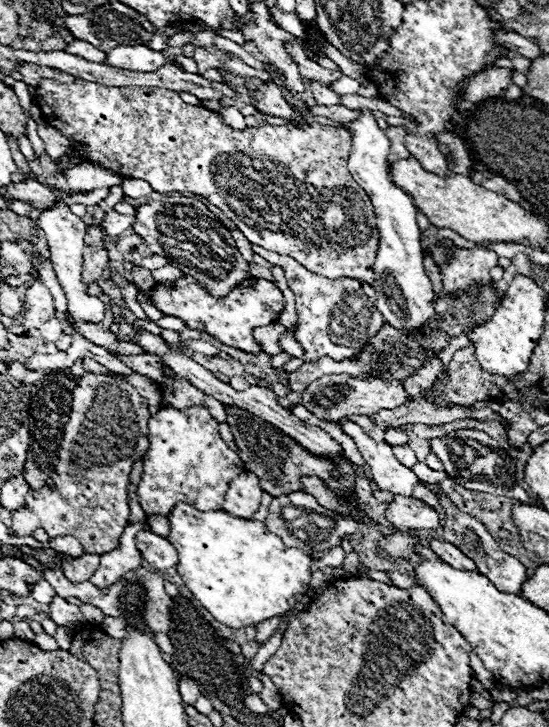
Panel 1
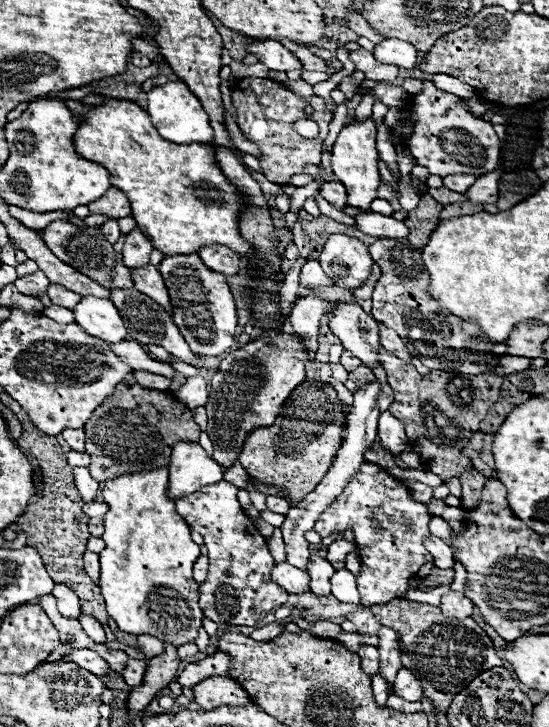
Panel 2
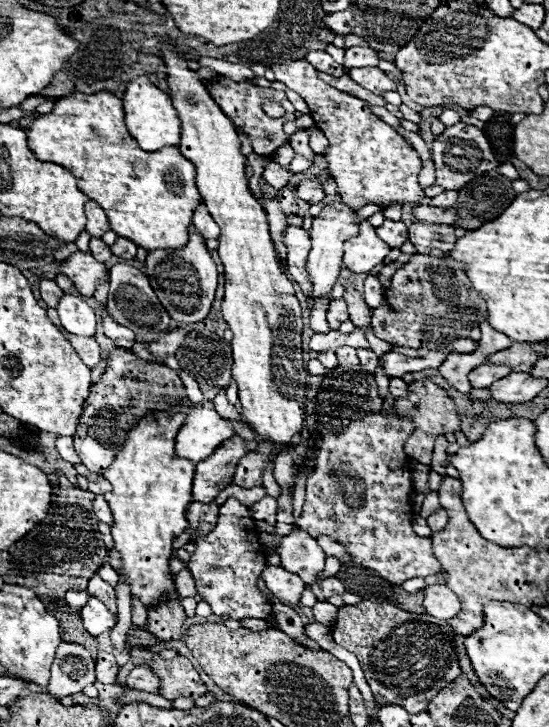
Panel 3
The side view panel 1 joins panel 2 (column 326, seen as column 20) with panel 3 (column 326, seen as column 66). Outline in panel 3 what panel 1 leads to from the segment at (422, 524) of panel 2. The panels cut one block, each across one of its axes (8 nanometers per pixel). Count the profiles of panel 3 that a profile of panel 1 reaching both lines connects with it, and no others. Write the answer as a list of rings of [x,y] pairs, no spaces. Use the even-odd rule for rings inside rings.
[[[394,408],[350,418],[350,424],[342,430],[336,430],[332,424],[322,424],[322,442],[316,458],[316,468],[306,480],[306,502],[302,516],[296,522],[296,526],[312,534],[312,538],[330,536],[338,540],[350,552],[352,562],[378,572],[378,576],[392,584],[402,584],[410,578],[426,578],[442,570],[440,562],[432,554],[432,540],[420,538],[412,530],[414,514],[408,502],[412,496],[412,476],[408,468],[408,456],[404,452],[404,442],[412,434],[412,426],[414,424],[410,418],[400,418]]]

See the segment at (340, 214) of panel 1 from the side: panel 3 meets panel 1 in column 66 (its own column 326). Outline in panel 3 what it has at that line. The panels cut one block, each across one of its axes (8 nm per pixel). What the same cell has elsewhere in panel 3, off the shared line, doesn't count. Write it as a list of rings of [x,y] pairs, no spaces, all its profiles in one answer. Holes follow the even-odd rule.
[[[294,60],[286,64],[274,64],[272,72],[278,82],[284,82],[290,90],[300,94],[316,120],[318,128],[328,138],[328,170],[336,182],[336,192],[346,206],[362,208],[366,204],[390,206],[394,202],[410,204],[424,198],[424,190],[418,186],[418,174],[422,162],[418,152],[388,124],[384,124],[366,102],[352,98],[326,82],[316,74],[316,68],[306,60]]]

